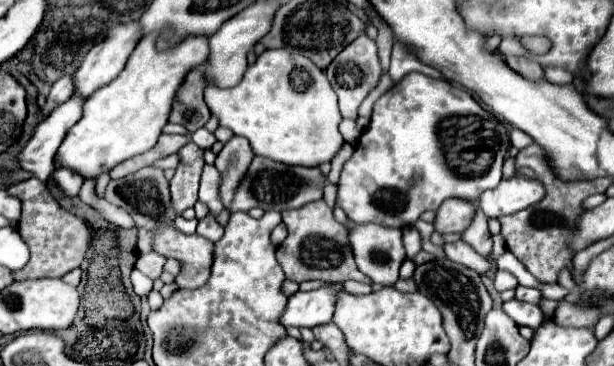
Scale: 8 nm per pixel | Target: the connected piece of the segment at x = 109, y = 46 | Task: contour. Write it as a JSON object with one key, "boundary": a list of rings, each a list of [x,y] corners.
{"boundary":[[[128,22],[108,30],[106,38],[96,42],[74,74],[76,92],[84,98],[94,94],[104,84],[112,82],[126,66],[128,56],[140,42],[138,22]]]}

